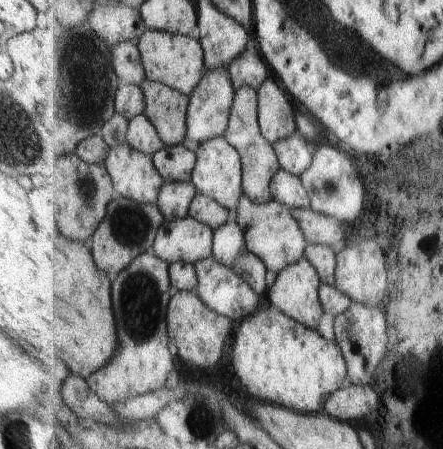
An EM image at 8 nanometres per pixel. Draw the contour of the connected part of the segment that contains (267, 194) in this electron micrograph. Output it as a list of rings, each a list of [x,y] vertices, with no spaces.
[[[244,86],[238,90],[234,104],[232,119],[226,137],[240,148],[244,156],[246,194],[261,203],[272,201],[274,198],[272,184],[277,173],[284,169],[276,149],[276,143],[265,136],[260,119],[260,91],[256,87]]]

